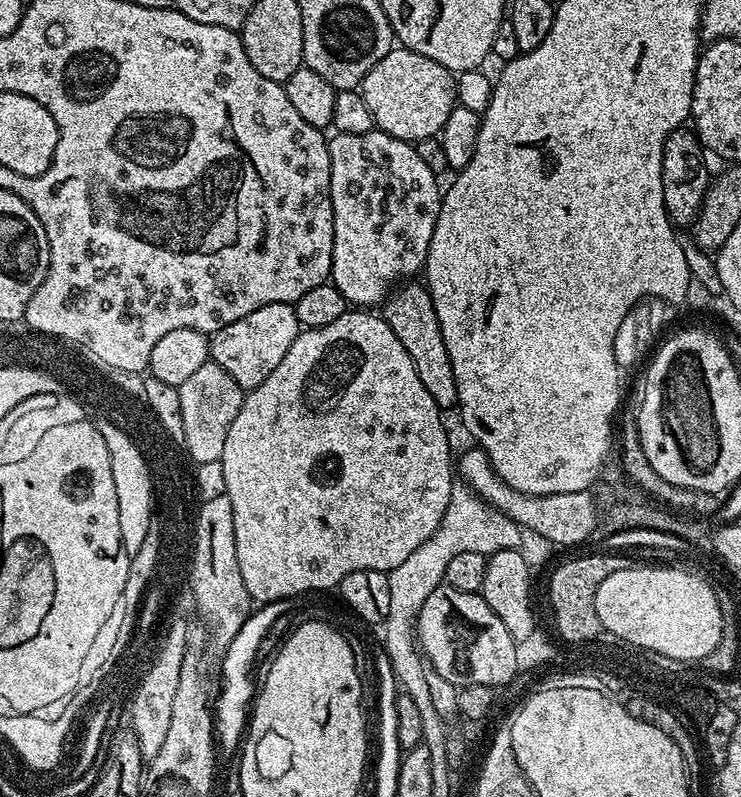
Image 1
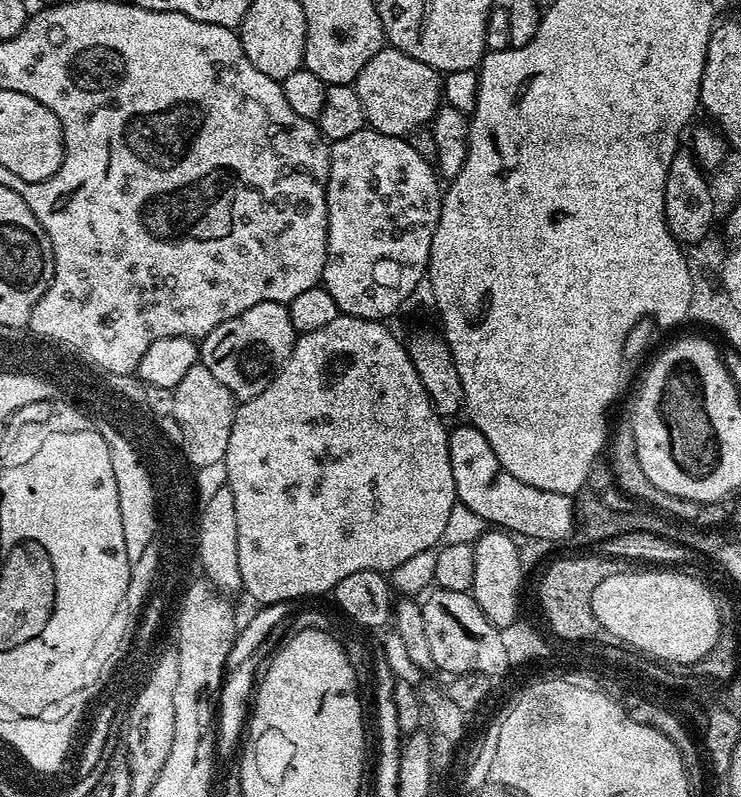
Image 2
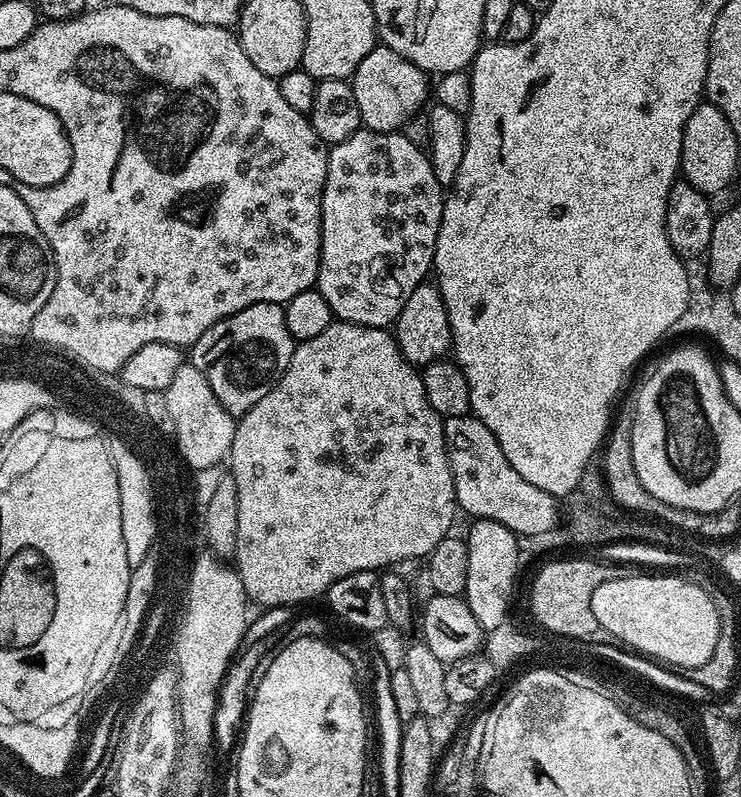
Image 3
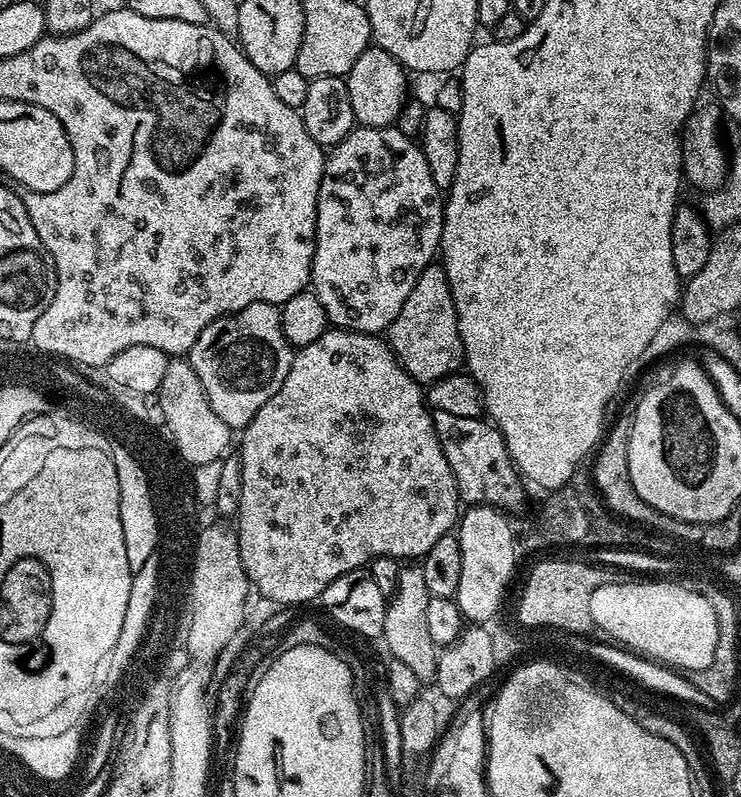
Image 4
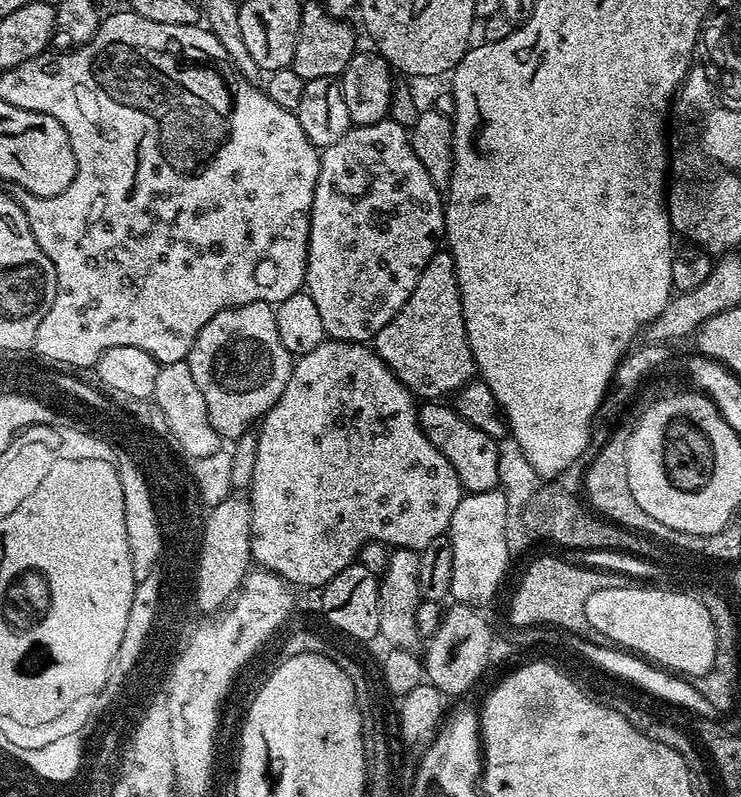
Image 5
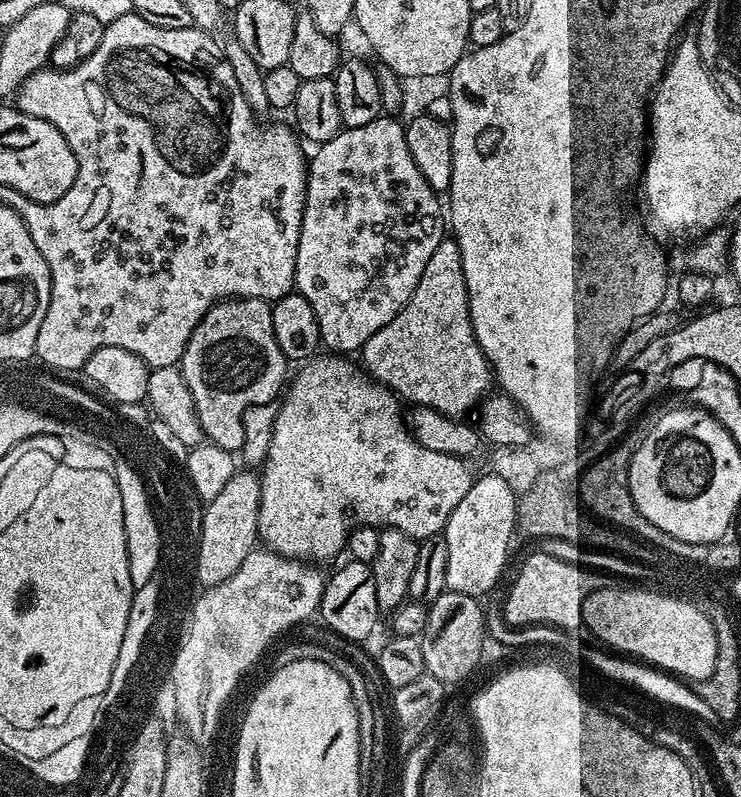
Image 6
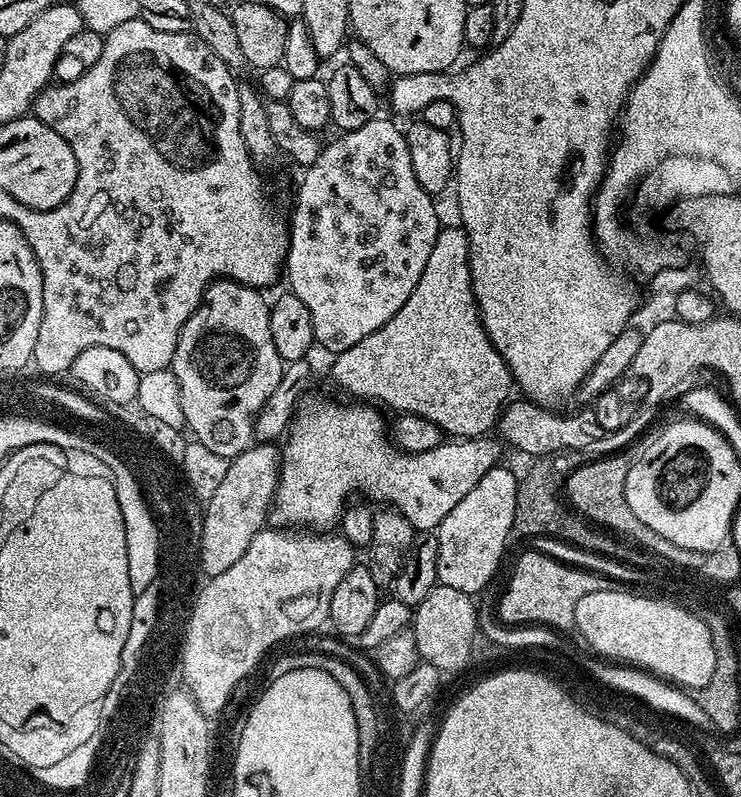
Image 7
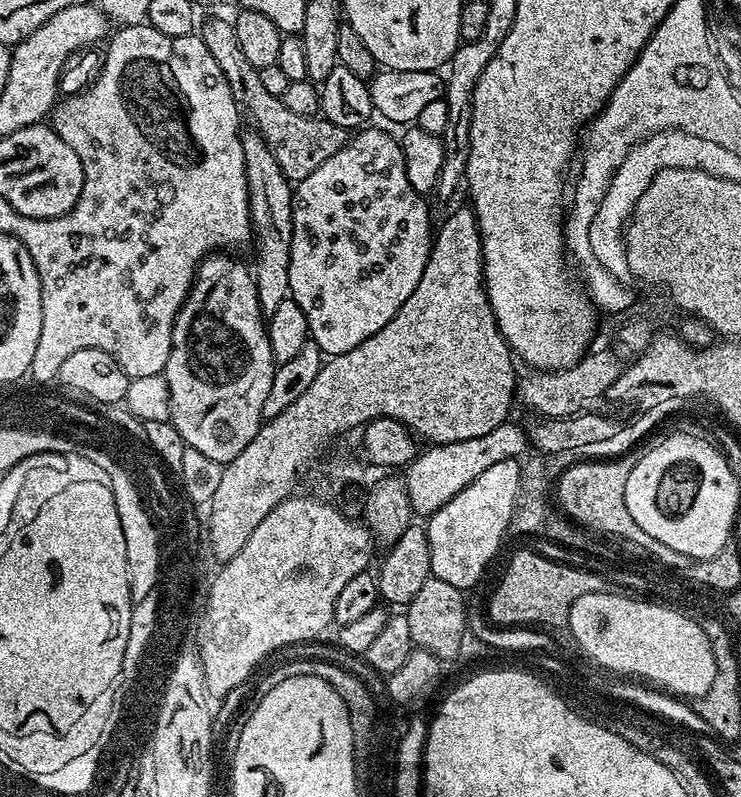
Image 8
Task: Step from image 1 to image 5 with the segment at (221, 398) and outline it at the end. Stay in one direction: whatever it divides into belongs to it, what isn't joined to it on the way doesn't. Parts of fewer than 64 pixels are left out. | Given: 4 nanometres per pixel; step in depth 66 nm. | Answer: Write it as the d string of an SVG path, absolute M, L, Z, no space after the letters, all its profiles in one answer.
M187 360L160 365L158 378L154 378L151 399L160 405L162 412L159 419L164 421L169 434L176 439L175 447L189 461L205 458L222 448L222 438L210 422L210 414L206 410L206 398L202 398L202 390L198 390L198 385L194 383L194 374L190 374Z

